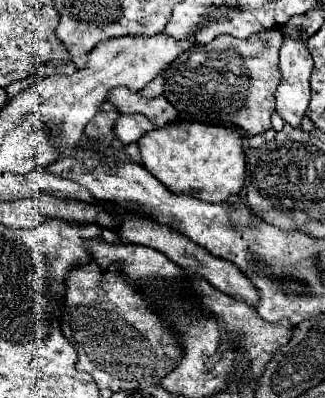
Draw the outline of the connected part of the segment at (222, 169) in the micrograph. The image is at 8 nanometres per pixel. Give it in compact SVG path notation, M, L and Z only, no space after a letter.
M173 121L171 125L145 133L137 145L141 151L143 167L175 193L191 193L197 199L209 203L225 203L231 195L237 195L245 183L245 149L237 129L223 125L205 125L199 121Z

